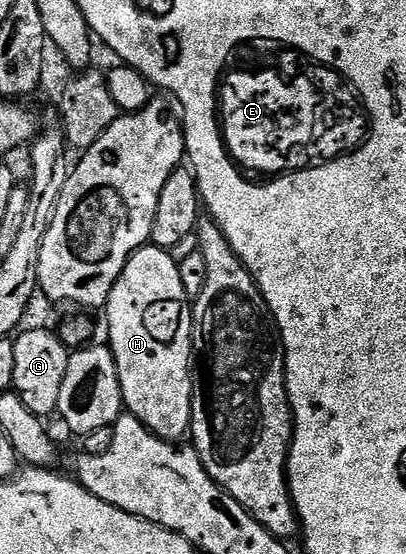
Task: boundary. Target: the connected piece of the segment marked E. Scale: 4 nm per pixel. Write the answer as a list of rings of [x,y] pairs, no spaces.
[[[243,38],[241,48],[231,56],[229,68],[221,76],[213,76],[213,126],[217,128],[219,138],[222,139],[222,152],[226,152],[226,157],[231,162],[234,173],[242,179],[246,187],[270,187],[272,184],[287,179],[291,174],[297,174],[303,170],[313,170],[315,166],[325,166],[327,162],[337,158],[345,158],[355,154],[355,150],[368,146],[375,137],[375,117],[374,111],[363,104],[361,88],[353,76],[339,76],[337,70],[331,70],[329,64],[323,60],[309,60],[309,52],[301,45],[293,44],[290,40],[285,42],[285,48],[275,46],[275,42],[257,42],[255,38]]]

